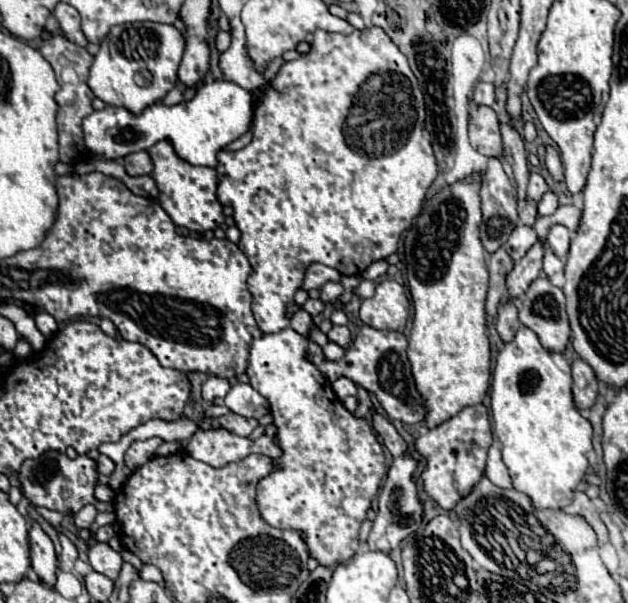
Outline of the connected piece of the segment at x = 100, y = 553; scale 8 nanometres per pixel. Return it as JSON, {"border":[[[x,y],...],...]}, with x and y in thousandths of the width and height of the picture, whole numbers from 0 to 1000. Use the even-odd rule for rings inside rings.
{"border":[[[148,902],[142,909],[142,935],[148,939],[151,949],[158,952],[167,952],[170,959],[183,962],[189,955],[189,945],[193,945],[193,935],[196,935],[196,925],[189,915],[183,915],[174,902]]]}

